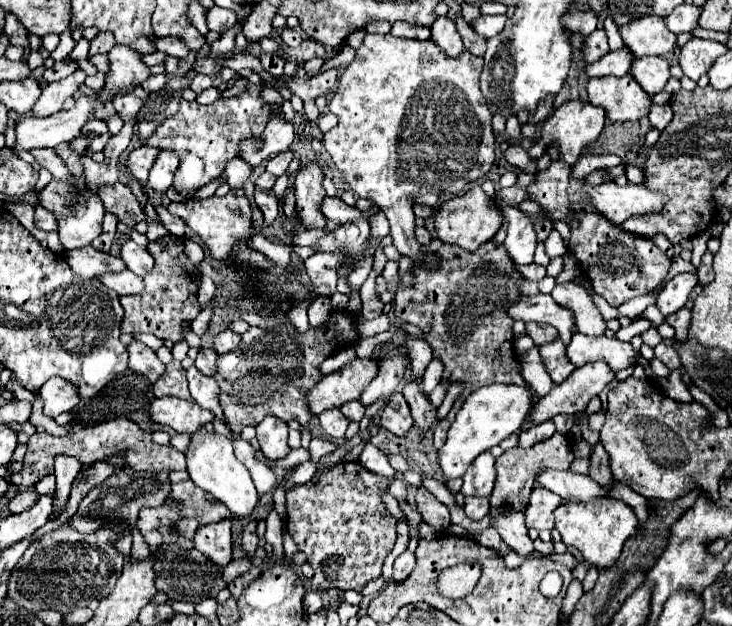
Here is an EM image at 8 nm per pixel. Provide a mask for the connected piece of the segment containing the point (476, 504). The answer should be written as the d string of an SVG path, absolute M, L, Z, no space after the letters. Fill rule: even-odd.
M465 498L465 514L471 520L481 520L489 512L489 500L487 498Z

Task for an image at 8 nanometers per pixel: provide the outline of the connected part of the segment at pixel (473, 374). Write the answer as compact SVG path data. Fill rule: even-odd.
M487 242L477 252L469 254L461 246L441 246L441 268L435 272L425 272L415 268L415 286L397 288L395 292L395 316L401 322L419 326L425 342L433 350L433 358L441 360L445 370L441 384L453 386L463 384L463 392L453 402L449 414L461 408L463 400L477 388L489 386L493 382L525 386L531 392L531 406L539 400L537 392L521 376L521 362L513 350L513 320L507 308L521 296L519 284L525 280L523 274L509 262L509 272L499 272L493 268L491 260L493 244Z

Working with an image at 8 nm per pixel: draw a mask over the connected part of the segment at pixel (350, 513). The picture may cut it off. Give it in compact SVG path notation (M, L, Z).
M339 462L331 466L327 472L321 472L317 480L309 480L287 490L287 512L289 512L287 528L299 550L307 554L307 564L315 570L311 578L313 590L339 588L361 592L371 580L381 576L383 560L393 550L397 540L395 530L397 522L387 512L383 502L383 494L387 494L391 480L393 478L385 478L367 470L361 462Z

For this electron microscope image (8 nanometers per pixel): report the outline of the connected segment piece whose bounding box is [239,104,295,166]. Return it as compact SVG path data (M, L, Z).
M273 104L273 114L261 134L261 138L241 142L241 158L251 166L257 166L265 158L279 154L291 146L295 138L295 122L285 120L281 104Z

